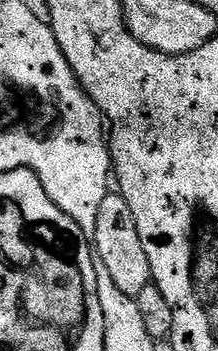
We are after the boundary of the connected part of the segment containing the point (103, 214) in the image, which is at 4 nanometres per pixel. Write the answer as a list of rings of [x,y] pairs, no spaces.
[[[117,191],[107,193],[104,203],[100,203],[96,227],[92,230],[92,248],[100,262],[101,272],[110,277],[112,283],[124,291],[124,295],[137,299],[140,291],[152,283],[148,255],[144,255],[140,231],[136,231],[136,219],[122,194]]]

